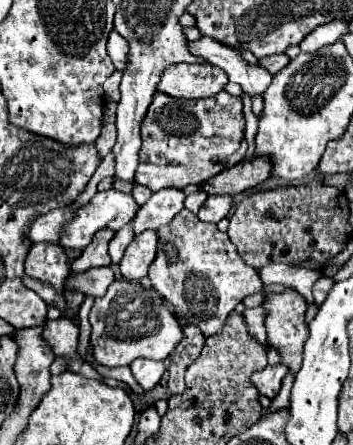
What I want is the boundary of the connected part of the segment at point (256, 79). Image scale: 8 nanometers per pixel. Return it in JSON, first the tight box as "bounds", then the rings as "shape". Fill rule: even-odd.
{"bounds":[188,36,272,97],"shape":[[[203,36],[198,41],[188,41],[188,49],[190,49],[190,53],[206,59],[208,63],[224,69],[228,79],[238,83],[242,87],[242,91],[252,97],[254,95],[262,97],[266,87],[272,81],[272,75],[264,67],[248,65],[239,51],[218,43],[210,37]]]}

